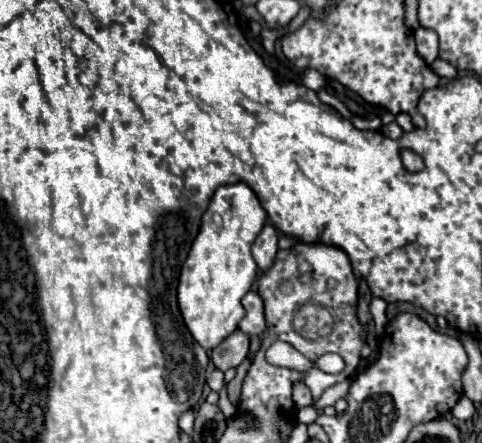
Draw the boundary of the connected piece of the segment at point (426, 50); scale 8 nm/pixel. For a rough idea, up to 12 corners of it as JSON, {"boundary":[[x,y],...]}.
{"boundary":[[418,28],[414,40],[422,60],[438,58],[438,34]]}

